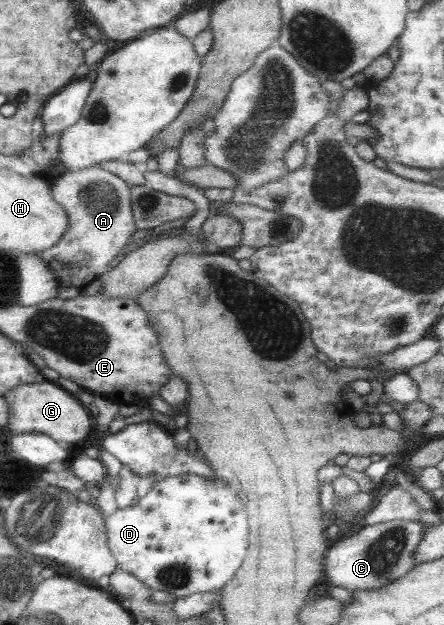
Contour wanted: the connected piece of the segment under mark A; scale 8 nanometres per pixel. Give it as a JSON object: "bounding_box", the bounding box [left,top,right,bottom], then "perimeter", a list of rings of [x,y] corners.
{"bounding_box":[35,166,138,287],"perimeter":[[[91,166],[74,172],[64,171],[59,179],[53,183],[50,190],[51,200],[63,209],[66,216],[65,234],[55,243],[55,247],[49,247],[49,251],[37,253],[35,258],[43,262],[53,275],[53,279],[59,283],[60,287],[81,287],[95,280],[105,272],[105,267],[112,259],[115,259],[123,251],[123,247],[138,235],[134,226],[132,210],[130,207],[130,188],[116,175],[111,175],[109,171],[101,167]]]}

